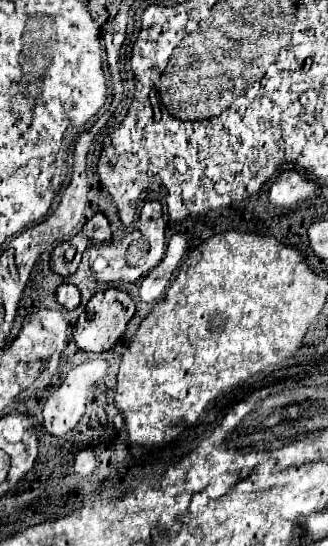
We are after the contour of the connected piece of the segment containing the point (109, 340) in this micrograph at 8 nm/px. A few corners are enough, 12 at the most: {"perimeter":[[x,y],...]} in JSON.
{"perimeter":[[99,290],[73,338],[85,352],[111,350],[135,314],[133,298]]}

